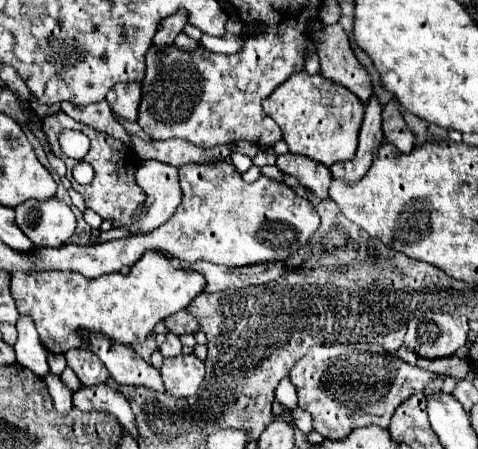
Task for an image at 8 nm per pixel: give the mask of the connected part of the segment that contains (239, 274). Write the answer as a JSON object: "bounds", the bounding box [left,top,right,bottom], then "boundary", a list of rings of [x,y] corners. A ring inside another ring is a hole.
{"bounds":[199,263,283,293],"boundary":[[[199,263],[199,271],[205,273],[207,293],[227,291],[227,289],[245,289],[253,285],[263,285],[275,281],[283,275],[283,263],[265,263],[249,267],[225,267],[215,263]]]}

